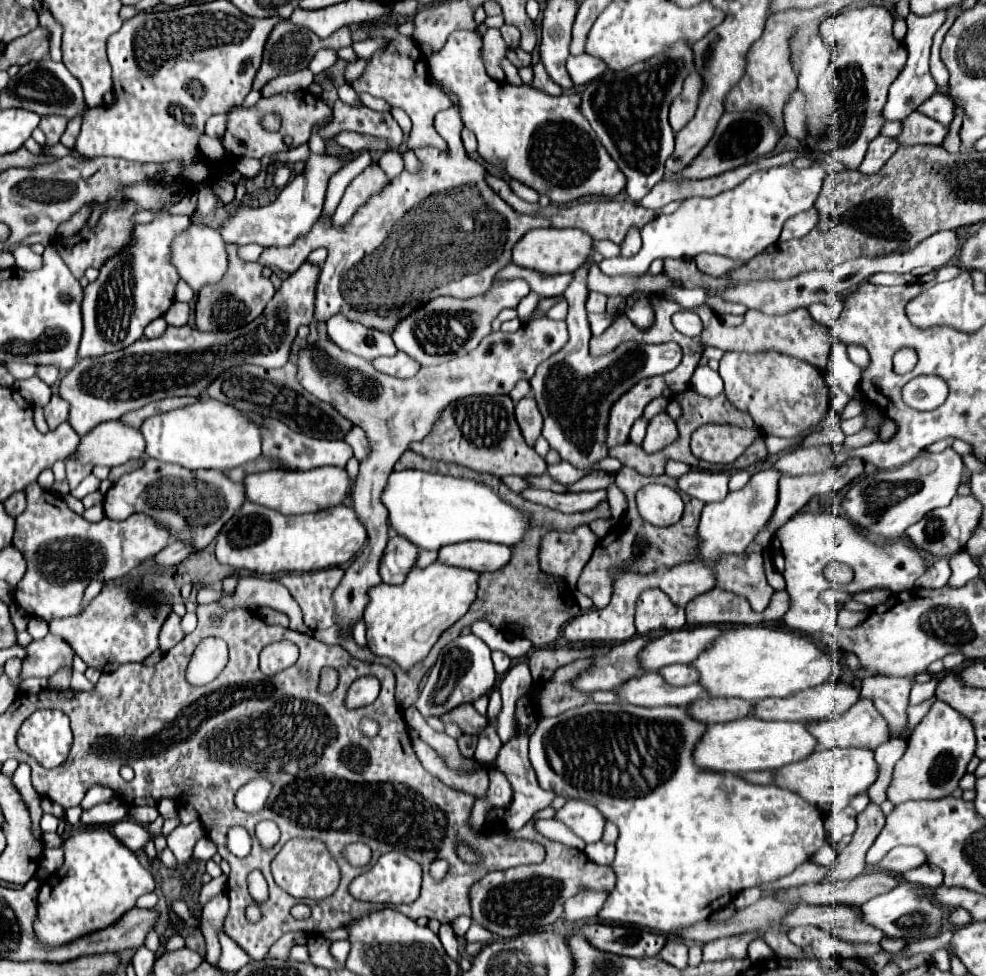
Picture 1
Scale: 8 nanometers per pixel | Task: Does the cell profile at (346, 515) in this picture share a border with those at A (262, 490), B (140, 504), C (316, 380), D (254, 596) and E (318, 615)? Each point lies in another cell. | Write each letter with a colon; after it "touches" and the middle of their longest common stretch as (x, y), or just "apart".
A: touches (292, 514)
B: touches (228, 520)
C: touches (363, 526)
D: touches (261, 574)
E: touches (307, 571)

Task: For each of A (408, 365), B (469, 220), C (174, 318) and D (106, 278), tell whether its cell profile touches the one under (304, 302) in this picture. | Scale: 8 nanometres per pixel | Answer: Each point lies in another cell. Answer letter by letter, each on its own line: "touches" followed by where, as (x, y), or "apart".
A: apart
B: touches (315, 292)
C: touches (179, 326)
D: touches (112, 351)

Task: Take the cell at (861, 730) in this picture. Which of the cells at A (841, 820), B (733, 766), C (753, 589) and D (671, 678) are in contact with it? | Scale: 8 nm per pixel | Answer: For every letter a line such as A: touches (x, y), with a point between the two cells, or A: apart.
A: apart
B: touches (811, 734)
C: apart
D: apart

